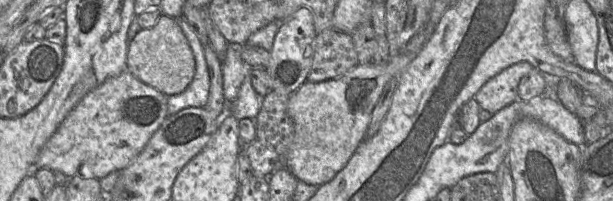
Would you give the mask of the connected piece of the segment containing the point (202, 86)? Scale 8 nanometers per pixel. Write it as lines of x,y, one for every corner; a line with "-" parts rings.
183,17
175,18
187,38
195,59
195,74
187,88
179,94
167,96
167,113
172,115
189,107
205,107
210,90
209,70
204,45

